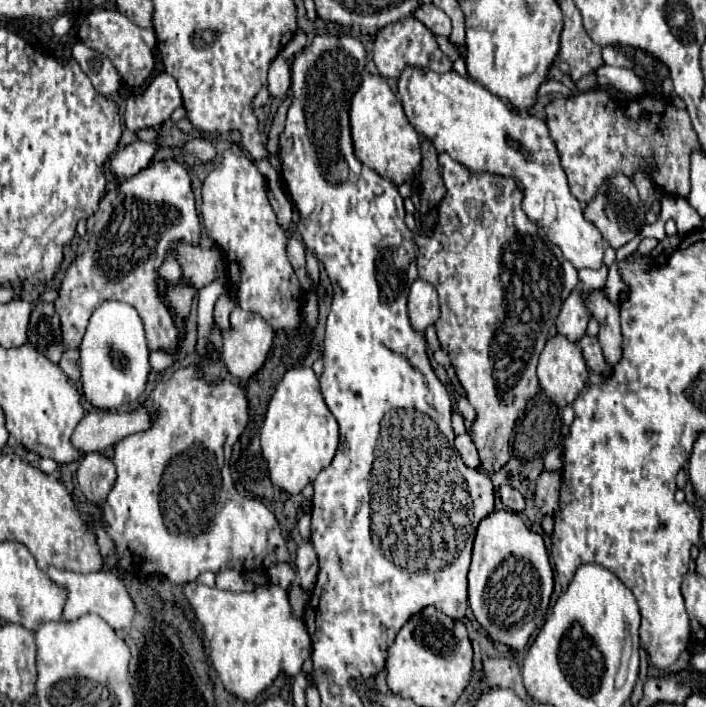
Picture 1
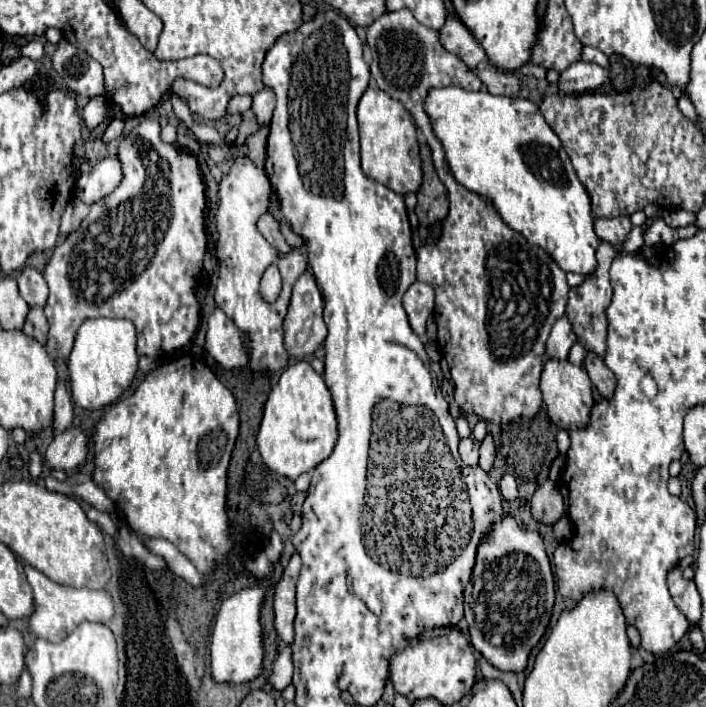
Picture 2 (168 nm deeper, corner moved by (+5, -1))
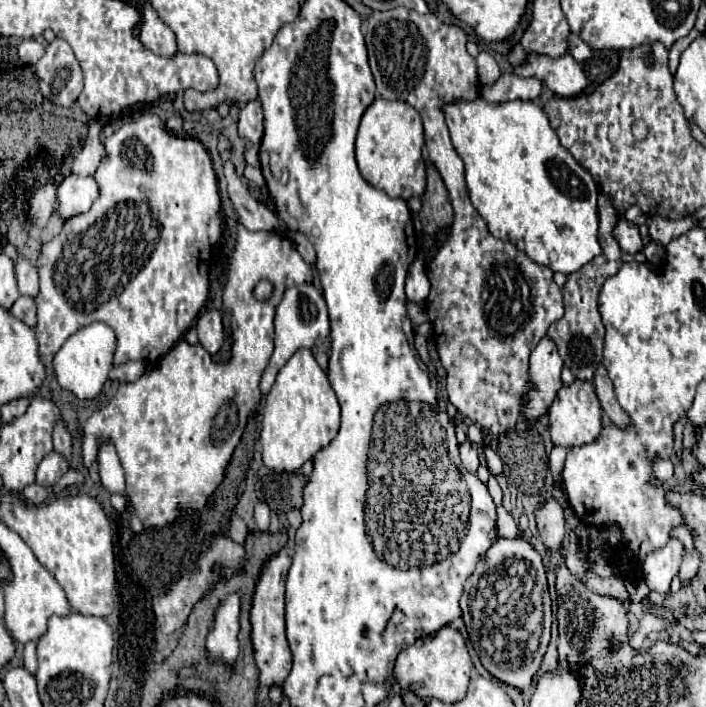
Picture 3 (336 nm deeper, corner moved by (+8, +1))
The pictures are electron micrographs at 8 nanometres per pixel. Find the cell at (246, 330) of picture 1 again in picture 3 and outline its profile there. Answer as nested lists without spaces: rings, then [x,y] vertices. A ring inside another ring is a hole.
[[[218,309],[204,311],[196,321],[198,339],[208,353],[216,353],[222,347],[224,331],[222,331],[222,317]]]

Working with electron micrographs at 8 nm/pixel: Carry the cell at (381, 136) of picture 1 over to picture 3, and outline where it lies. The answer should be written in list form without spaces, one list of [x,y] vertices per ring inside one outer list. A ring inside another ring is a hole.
[[[376,97],[374,103],[366,109],[356,137],[356,161],[362,177],[390,197],[400,197],[406,201],[412,197],[422,197],[426,191],[422,147],[424,129],[418,111],[402,101],[386,101]]]

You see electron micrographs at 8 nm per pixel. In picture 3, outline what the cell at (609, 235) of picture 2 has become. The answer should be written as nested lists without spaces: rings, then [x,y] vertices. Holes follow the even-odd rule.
[[[624,217],[618,221],[618,225],[616,225],[616,229],[614,229],[614,237],[618,239],[622,251],[626,251],[626,253],[630,253],[630,255],[634,255],[634,253],[638,253],[638,251],[644,249],[644,243],[642,243],[642,239],[640,239],[638,225],[626,221]]]

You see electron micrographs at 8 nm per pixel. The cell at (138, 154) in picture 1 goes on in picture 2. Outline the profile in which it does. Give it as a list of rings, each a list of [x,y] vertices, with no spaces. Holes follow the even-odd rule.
[[[109,155],[105,159],[101,159],[99,163],[95,163],[87,173],[83,173],[75,187],[75,195],[85,201],[87,205],[107,197],[123,179],[123,171],[119,165],[119,157],[117,155]]]

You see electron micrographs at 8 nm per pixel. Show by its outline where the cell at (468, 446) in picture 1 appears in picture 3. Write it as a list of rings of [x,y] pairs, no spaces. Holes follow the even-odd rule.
[[[466,441],[466,443],[460,445],[460,457],[462,457],[462,463],[464,463],[464,467],[468,471],[472,471],[472,473],[478,471],[478,463],[480,463],[478,449],[470,441]]]

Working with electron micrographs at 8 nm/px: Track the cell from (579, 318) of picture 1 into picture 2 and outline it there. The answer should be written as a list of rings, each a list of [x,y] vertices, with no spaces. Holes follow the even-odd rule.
[[[559,317],[559,321],[555,321],[555,325],[551,329],[551,335],[547,339],[549,357],[567,359],[573,343],[575,343],[575,333],[573,333],[571,321],[567,317]]]

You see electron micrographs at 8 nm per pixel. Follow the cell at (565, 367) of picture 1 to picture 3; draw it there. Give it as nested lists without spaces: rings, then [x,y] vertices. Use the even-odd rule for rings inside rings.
[[[574,381],[570,387],[562,387],[558,391],[556,403],[552,403],[550,407],[548,417],[552,421],[550,435],[552,435],[554,445],[578,447],[578,445],[592,443],[602,431],[602,407],[594,393],[594,385],[586,381]]]

